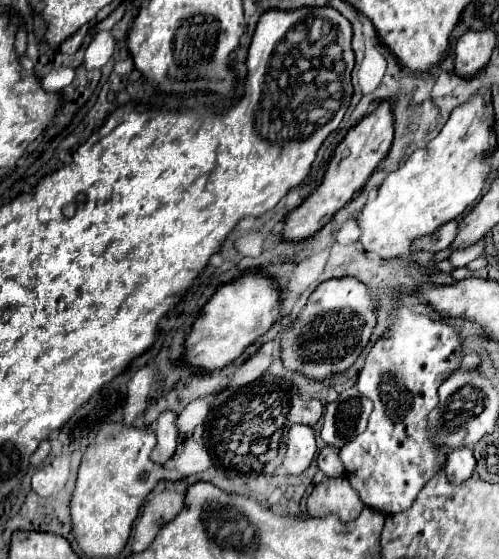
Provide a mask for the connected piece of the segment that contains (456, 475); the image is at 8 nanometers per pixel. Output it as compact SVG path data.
M457 448L447 456L445 472L453 482L463 482L473 474L475 468L475 458L471 448Z

